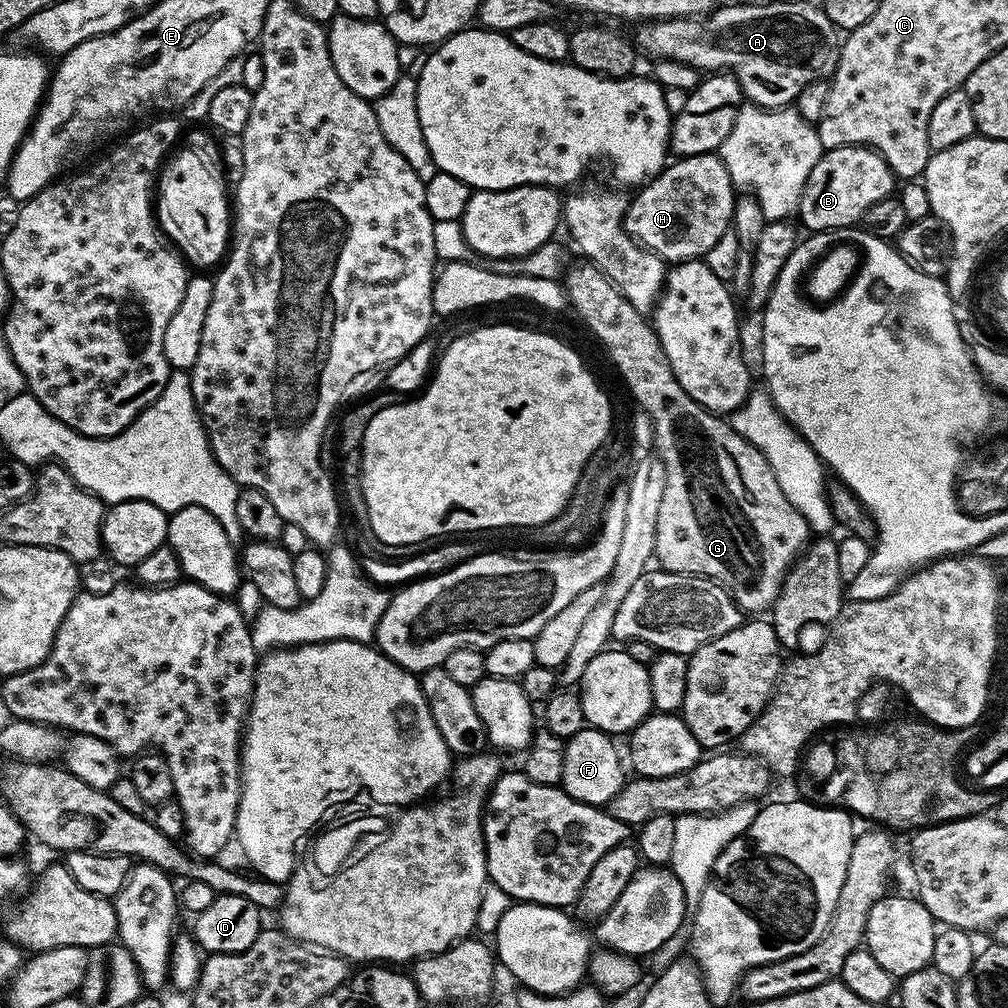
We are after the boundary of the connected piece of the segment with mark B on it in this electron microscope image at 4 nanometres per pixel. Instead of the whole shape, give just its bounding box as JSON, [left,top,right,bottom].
[798,144,897,234]

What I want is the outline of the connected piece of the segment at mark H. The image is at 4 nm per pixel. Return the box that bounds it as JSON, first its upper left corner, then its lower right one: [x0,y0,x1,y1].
[624,152,737,264]

